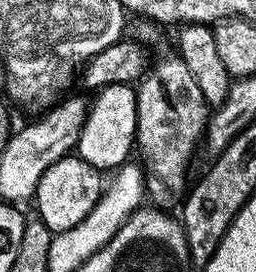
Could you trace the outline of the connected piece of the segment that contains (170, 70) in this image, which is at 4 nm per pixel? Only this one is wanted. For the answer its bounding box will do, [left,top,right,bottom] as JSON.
[135,51,209,211]

